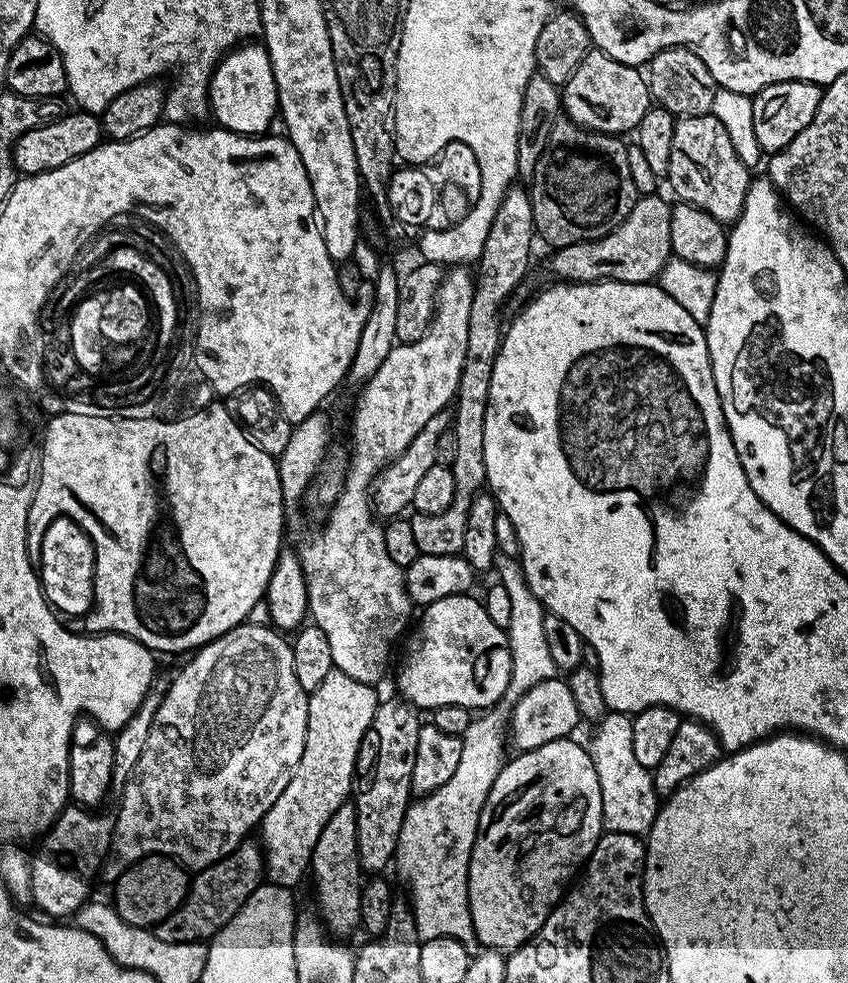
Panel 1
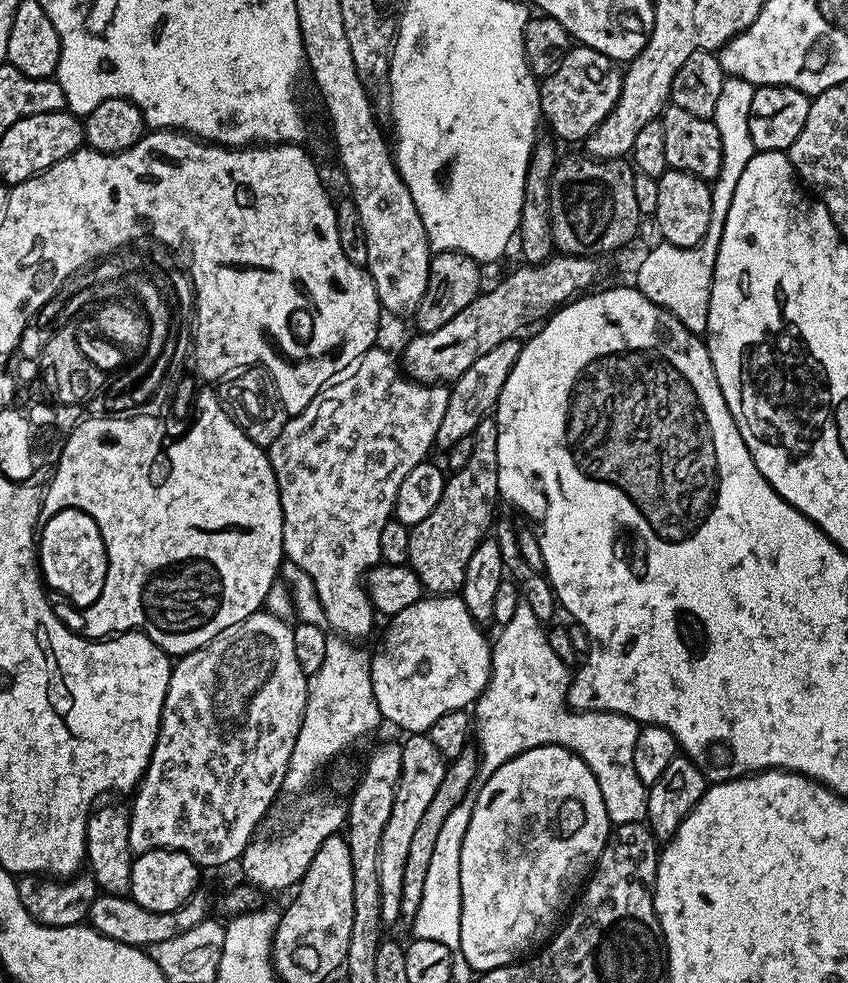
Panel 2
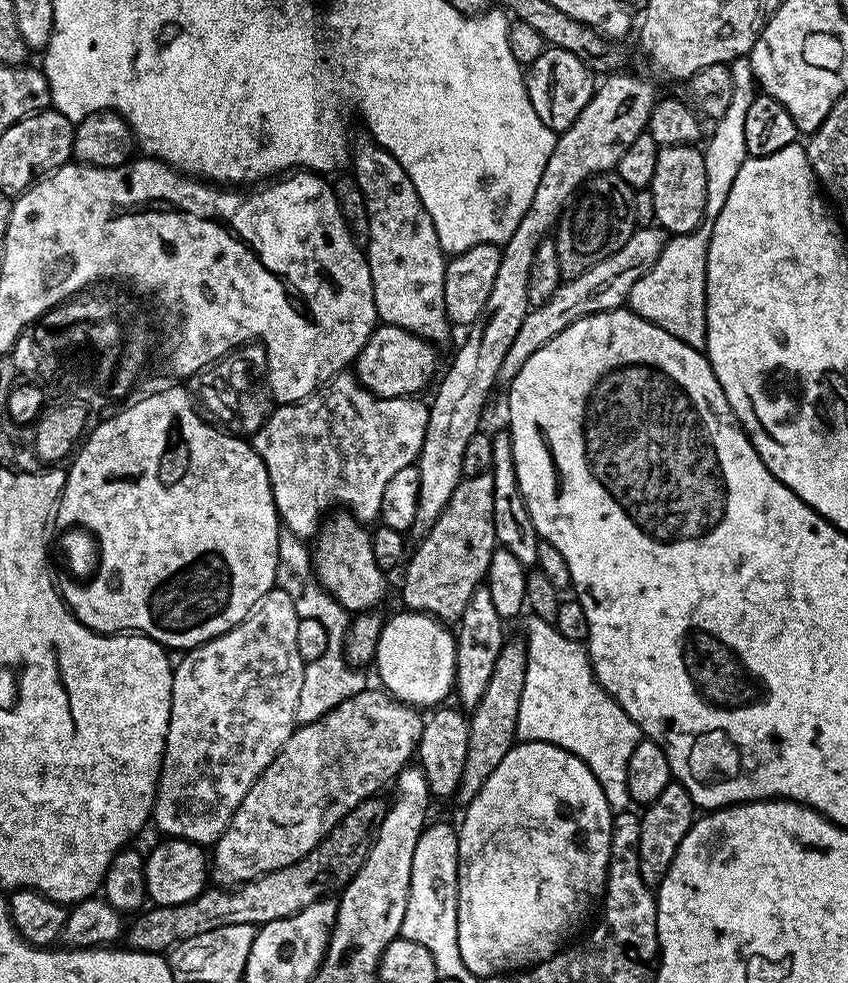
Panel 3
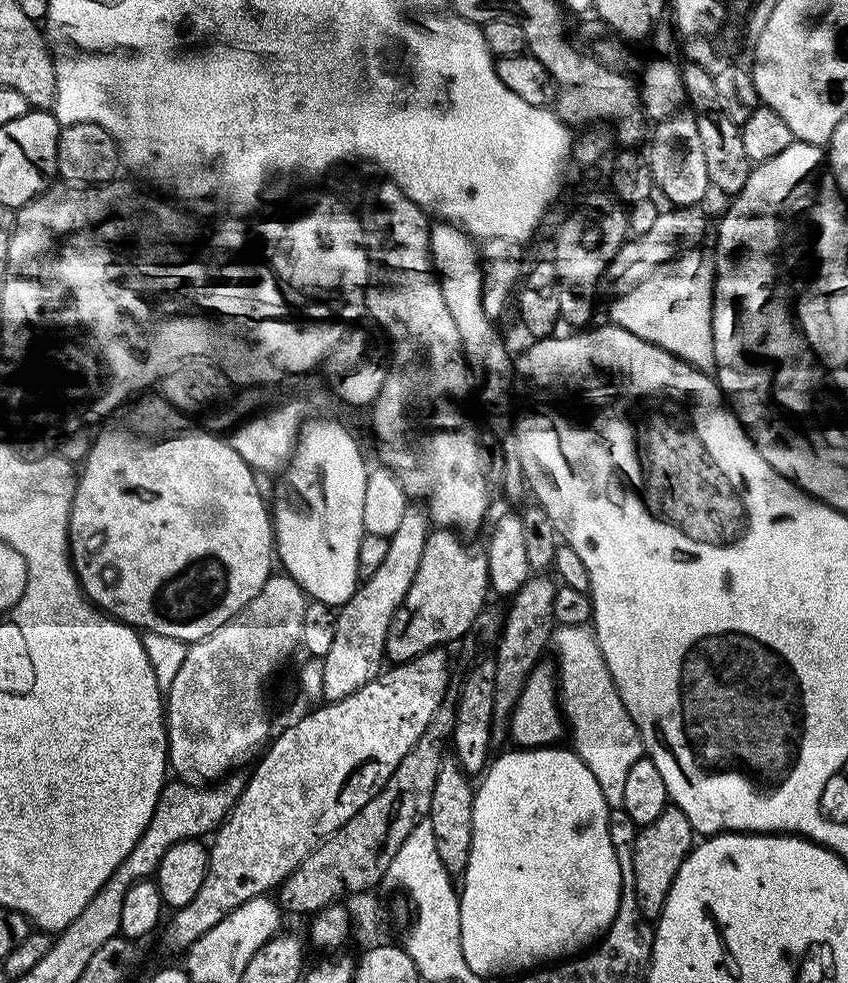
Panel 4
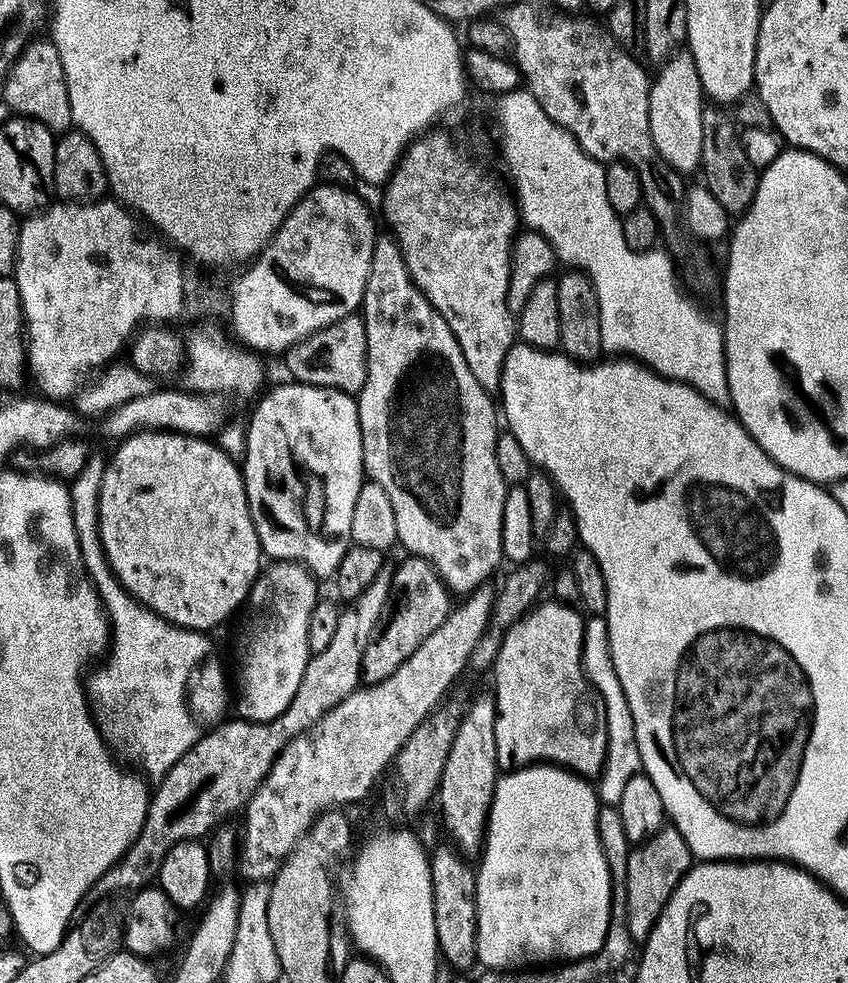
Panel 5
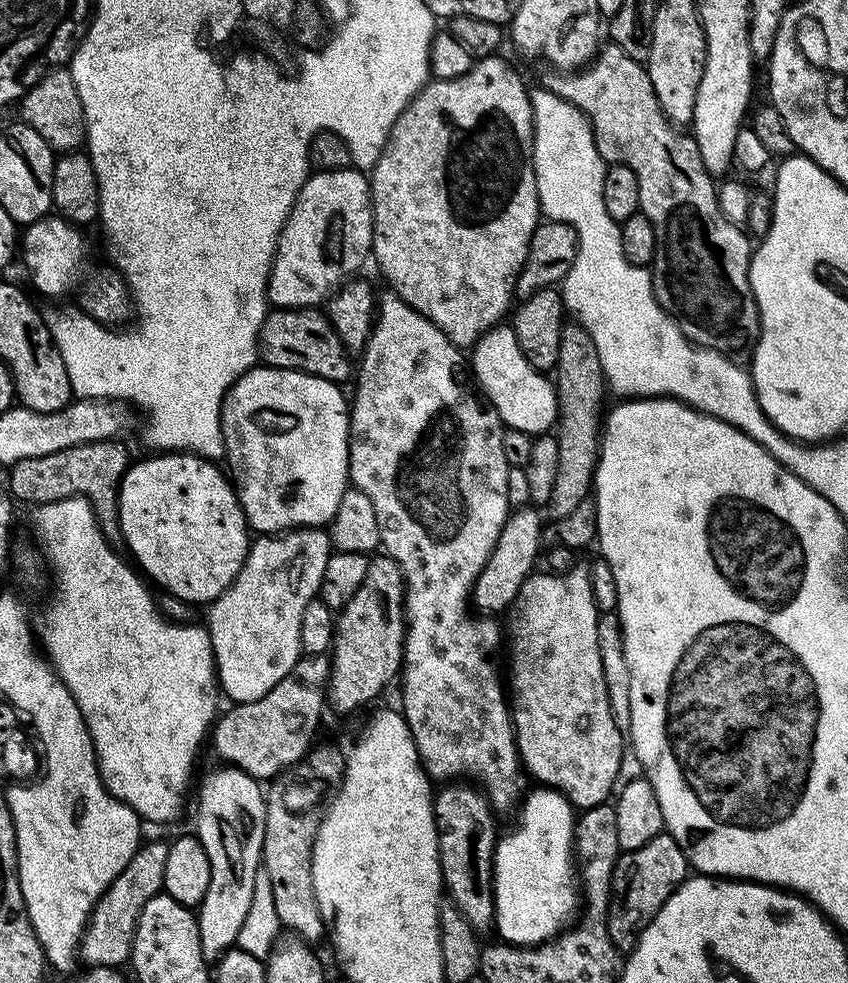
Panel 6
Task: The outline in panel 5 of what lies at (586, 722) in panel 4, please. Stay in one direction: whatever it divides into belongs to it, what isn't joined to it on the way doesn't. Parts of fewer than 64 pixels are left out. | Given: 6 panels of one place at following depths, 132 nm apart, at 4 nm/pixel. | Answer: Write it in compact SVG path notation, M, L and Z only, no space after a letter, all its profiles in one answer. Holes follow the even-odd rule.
M589 615L584 625L584 672L592 687L596 689L596 693L604 699L604 709L608 719L608 749L604 768L598 777L598 800L604 806L619 806L622 802L622 793L630 778L641 775L642 769L638 738L634 734L634 718L630 714L622 682L618 682L618 674L614 670L608 622L604 616Z

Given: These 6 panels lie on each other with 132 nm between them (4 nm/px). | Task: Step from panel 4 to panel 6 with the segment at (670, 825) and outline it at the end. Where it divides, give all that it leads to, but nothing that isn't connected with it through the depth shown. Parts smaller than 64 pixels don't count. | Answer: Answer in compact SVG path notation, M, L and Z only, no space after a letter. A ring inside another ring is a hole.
M662 831L646 846L638 846L629 852L621 851L616 859L616 869L612 879L612 897L608 911L608 933L610 942L622 953L632 952L640 941L640 936L650 926L650 922L666 906L666 902L677 892L681 884L689 879L690 865L682 846L667 831Z

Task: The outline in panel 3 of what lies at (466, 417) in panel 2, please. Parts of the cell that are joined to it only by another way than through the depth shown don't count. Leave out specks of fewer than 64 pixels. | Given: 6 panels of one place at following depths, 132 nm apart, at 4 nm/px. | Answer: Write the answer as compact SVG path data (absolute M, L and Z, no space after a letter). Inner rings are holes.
M659 226L637 227L626 242L626 246L622 246L622 250L610 254L597 264L589 264L583 270L577 271L580 273L573 280L565 279L545 304L529 311L527 318L518 329L518 334L514 337L510 350L506 350L506 358L502 358L499 379L511 382L518 374L518 370L522 370L530 354L546 346L546 342L562 334L562 330L566 330L574 322L599 312L613 312L616 308L625 307L628 291L661 263L665 252L666 233L663 228Z

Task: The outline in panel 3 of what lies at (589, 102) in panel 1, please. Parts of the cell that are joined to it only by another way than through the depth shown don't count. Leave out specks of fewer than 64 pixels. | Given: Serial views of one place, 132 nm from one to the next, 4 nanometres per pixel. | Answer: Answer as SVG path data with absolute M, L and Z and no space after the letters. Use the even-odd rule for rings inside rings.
M545 47L543 54L533 64L527 65L524 72L524 85L530 98L530 106L534 106L534 114L542 118L546 127L557 134L565 132L586 110L586 102L596 93L597 77L592 69L582 62L582 58L574 58L570 50Z

